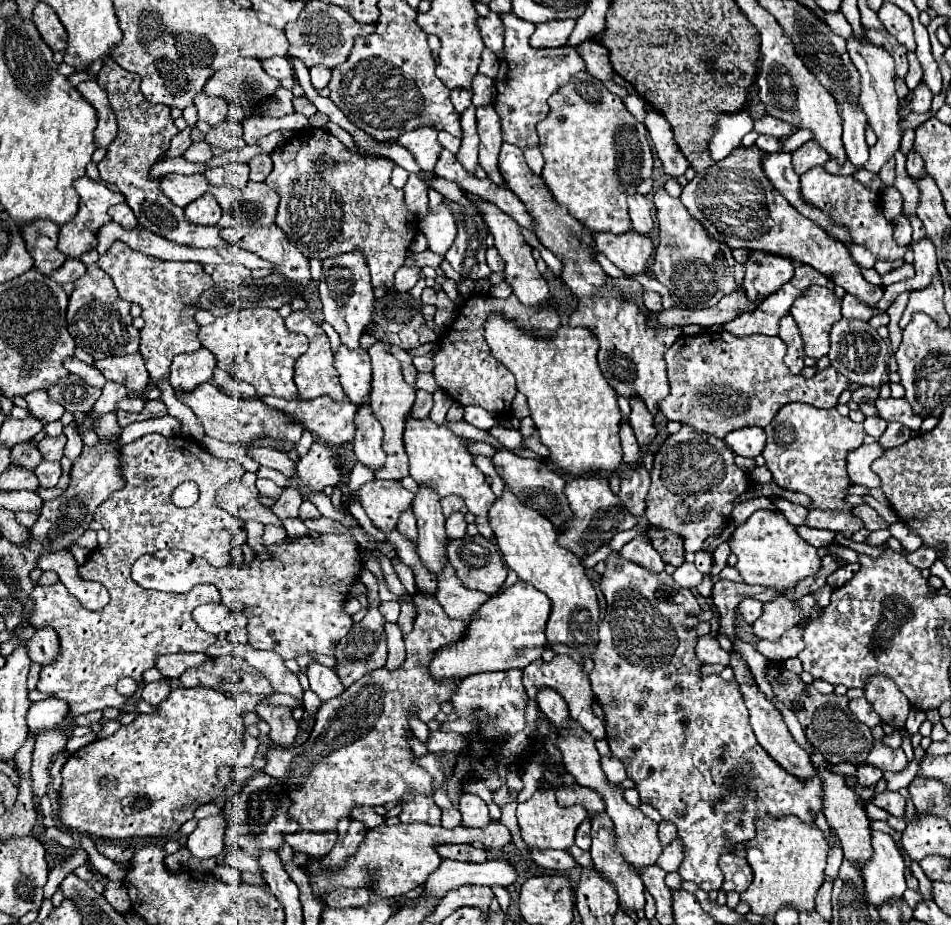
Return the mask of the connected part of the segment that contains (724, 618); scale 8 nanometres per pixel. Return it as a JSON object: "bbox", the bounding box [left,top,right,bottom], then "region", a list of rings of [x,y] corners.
{"bbox":[713,579,777,641],"region":[[[725,579],[717,581],[713,587],[713,603],[719,609],[719,635],[729,637],[729,641],[737,639],[735,609],[747,597],[767,603],[767,601],[773,601],[773,597],[777,597],[777,589],[773,591],[769,587],[755,587],[755,585],[733,583],[733,581],[725,581]]]}

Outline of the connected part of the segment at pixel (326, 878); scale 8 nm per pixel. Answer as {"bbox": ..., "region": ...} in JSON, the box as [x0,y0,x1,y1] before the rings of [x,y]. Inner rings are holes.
{"bbox":[305,821,511,899],"region":[[[491,821],[483,829],[471,829],[471,827],[445,829],[445,827],[429,827],[429,825],[421,825],[421,823],[413,823],[413,825],[399,823],[399,825],[379,825],[377,829],[369,829],[365,839],[367,841],[363,841],[359,845],[357,853],[353,857],[349,857],[349,861],[345,861],[345,865],[339,867],[337,873],[327,873],[325,867],[321,865],[321,859],[311,859],[305,865],[305,871],[309,873],[309,881],[313,887],[313,895],[317,899],[325,897],[329,891],[333,891],[337,887],[369,889],[369,885],[373,885],[373,891],[381,897],[401,897],[407,891],[423,885],[425,877],[429,877],[429,873],[433,869],[437,869],[437,865],[441,863],[441,857],[435,851],[437,845],[441,845],[441,843],[471,845],[471,843],[479,841],[487,849],[501,849],[511,841],[511,835],[509,835],[507,827],[499,821]],[[365,869],[373,869],[377,873],[377,877],[373,877],[373,881],[369,881],[369,875],[365,873]]]}

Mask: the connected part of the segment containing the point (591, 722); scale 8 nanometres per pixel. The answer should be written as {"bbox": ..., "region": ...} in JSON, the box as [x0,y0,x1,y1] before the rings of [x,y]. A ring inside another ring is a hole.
{"bbox":[523,655,605,739],"region":[[[555,655],[551,663],[545,663],[545,661],[537,661],[537,663],[531,663],[523,669],[523,685],[527,689],[527,695],[529,697],[535,697],[539,689],[543,687],[551,687],[555,689],[569,705],[569,713],[575,721],[579,721],[579,725],[583,729],[587,729],[595,739],[603,739],[605,737],[605,727],[603,727],[603,721],[597,719],[591,711],[591,703],[593,703],[593,691],[591,691],[591,683],[589,683],[589,677],[583,673],[583,665],[573,661],[569,655]]]}

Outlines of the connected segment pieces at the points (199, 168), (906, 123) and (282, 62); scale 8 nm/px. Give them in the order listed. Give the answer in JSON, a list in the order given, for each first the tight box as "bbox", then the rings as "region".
[{"bbox":[151,157,205,177],"region":[[[175,157],[175,159],[165,159],[159,161],[153,169],[151,169],[151,177],[159,177],[159,175],[167,175],[167,173],[183,173],[183,175],[195,175],[195,173],[205,173],[205,163],[191,163],[183,157]]]},{"bbox":[901,113,935,129],"region":[[[909,113],[909,115],[901,121],[901,129],[907,129],[907,127],[917,129],[917,125],[923,125],[925,121],[929,121],[929,117],[935,117],[935,115],[933,115],[933,113],[923,113],[923,115],[919,115],[919,113]]]},{"bbox":[261,57,293,79],"region":[[[269,57],[269,59],[261,59],[261,67],[275,79],[285,79],[285,77],[293,77],[293,71],[289,67],[289,61],[285,57]]]}]

